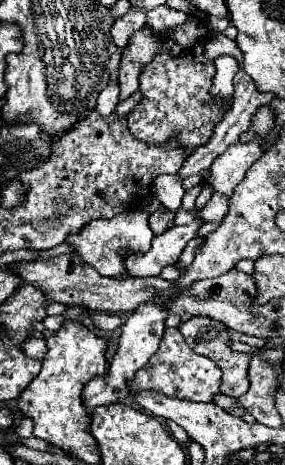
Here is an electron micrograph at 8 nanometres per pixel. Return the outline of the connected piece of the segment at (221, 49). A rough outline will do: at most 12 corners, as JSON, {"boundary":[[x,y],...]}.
{"boundary":[[222,33],[212,35],[206,43],[206,55],[216,59],[232,55],[242,63],[242,51],[236,41]]}

